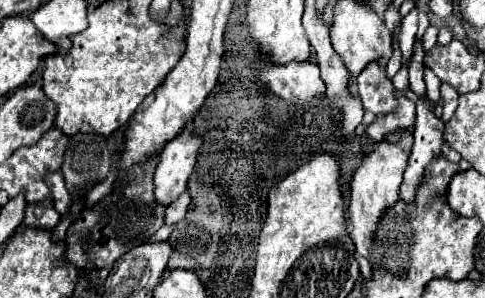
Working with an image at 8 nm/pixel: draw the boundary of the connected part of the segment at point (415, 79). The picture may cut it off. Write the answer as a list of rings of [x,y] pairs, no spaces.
[[[415,43],[415,55],[409,63],[409,89],[417,95],[425,93],[425,81],[423,81],[423,47],[421,43]]]

